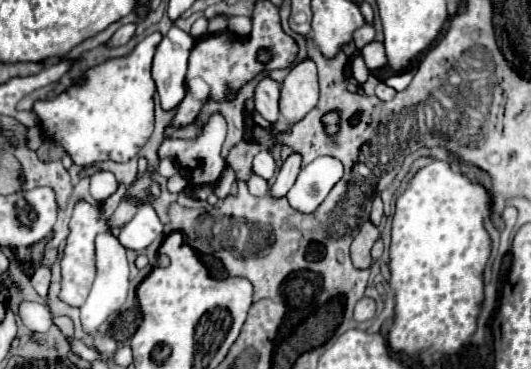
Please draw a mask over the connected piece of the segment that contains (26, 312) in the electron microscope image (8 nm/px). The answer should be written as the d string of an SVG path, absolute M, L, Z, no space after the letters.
M21 303L21 319L23 323L35 331L37 335L41 333L47 333L53 325L53 317L51 317L51 311L47 305L43 305L43 309L31 309L27 303Z

